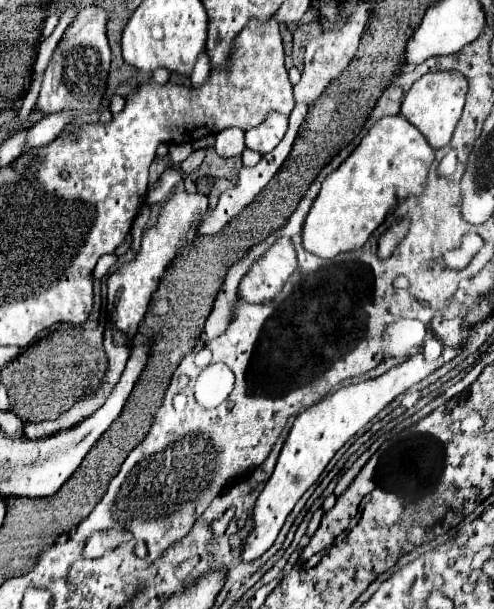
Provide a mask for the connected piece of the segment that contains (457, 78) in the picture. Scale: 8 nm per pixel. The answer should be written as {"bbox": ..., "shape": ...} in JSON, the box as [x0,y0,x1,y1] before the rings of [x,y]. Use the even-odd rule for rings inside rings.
{"bbox":[400,71,468,149],"shape":[[[450,71],[426,73],[412,85],[408,95],[404,97],[400,113],[426,137],[426,141],[430,143],[432,149],[440,149],[440,147],[448,145],[452,139],[454,127],[462,115],[466,91],[468,91],[468,83],[458,73],[450,73]]]}

